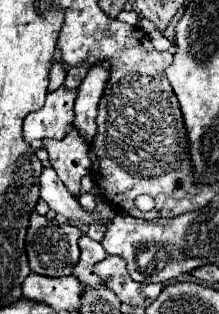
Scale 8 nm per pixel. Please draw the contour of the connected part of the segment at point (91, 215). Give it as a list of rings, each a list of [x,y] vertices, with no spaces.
[[[44,168],[42,176],[40,176],[40,198],[48,202],[48,206],[66,216],[68,220],[76,222],[76,224],[92,224],[98,220],[98,212],[96,210],[84,210],[80,206],[80,202],[64,188],[62,180],[56,176],[56,172],[52,168]]]

